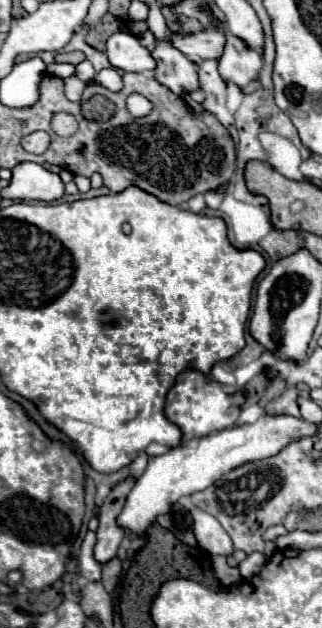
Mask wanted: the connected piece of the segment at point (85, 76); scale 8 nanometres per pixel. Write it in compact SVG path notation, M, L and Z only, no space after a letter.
M83 60L79 66L77 66L77 78L79 80L83 80L85 84L89 84L89 82L93 82L93 78L95 78L95 70L93 70L93 66L91 66L91 62L87 62L87 60Z

